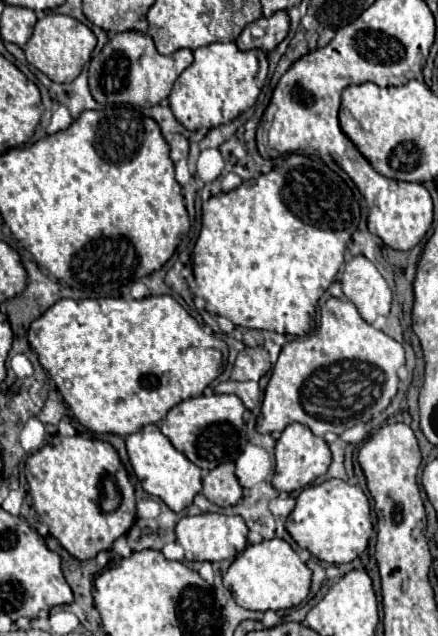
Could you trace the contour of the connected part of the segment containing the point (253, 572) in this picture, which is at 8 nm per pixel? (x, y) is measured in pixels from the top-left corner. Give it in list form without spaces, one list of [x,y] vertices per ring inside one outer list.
[[[282,539],[248,545],[224,575],[224,587],[232,591],[234,601],[252,611],[278,611],[300,605],[310,591],[310,569],[300,561],[298,553]]]

